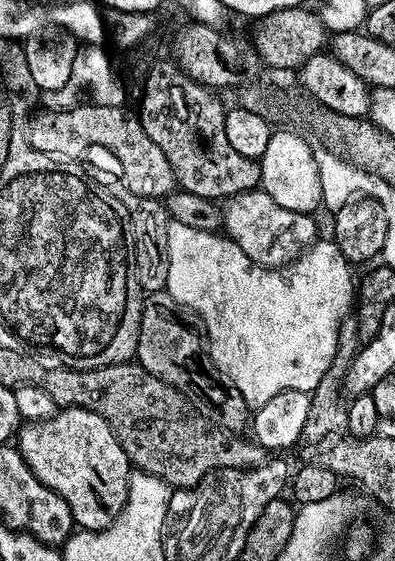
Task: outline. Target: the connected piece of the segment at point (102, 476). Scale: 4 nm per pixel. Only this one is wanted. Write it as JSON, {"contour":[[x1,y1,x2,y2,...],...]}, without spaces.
{"contour":[[77,406,57,409,56,415,50,420,25,425,19,431,19,438,18,449,24,463,42,484,46,484,46,488,66,500,72,514,78,514,78,500,74,498,74,492,78,492,78,484,128,482,130,477,128,457,118,444,110,424,106,424,102,416,89,410]]}

